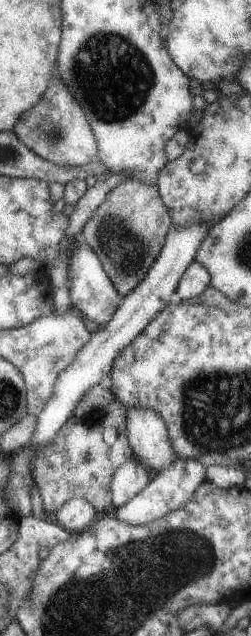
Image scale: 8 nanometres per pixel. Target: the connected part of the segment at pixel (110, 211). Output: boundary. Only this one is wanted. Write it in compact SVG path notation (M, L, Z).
M135 179L115 185L93 211L79 231L79 236L92 248L102 262L103 270L123 299L153 266L166 236L172 228L171 217L163 204L158 186Z

